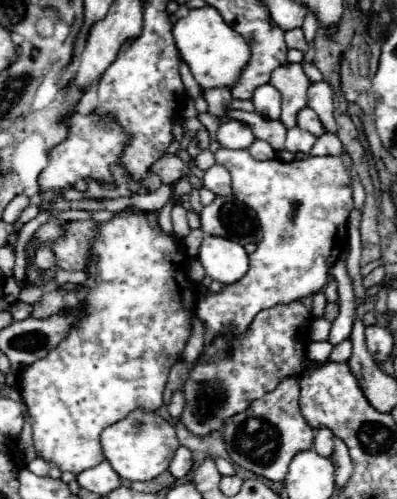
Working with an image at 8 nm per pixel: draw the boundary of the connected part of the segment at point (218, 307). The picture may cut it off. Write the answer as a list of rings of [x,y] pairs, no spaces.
[[[222,147],[216,151],[216,163],[226,167],[232,175],[234,197],[244,201],[256,211],[264,237],[258,243],[258,249],[250,255],[250,269],[240,281],[228,285],[220,293],[208,293],[204,299],[198,301],[196,315],[204,321],[206,331],[210,335],[222,333],[226,325],[236,327],[238,333],[244,333],[258,311],[274,307],[278,303],[292,303],[310,297],[328,283],[330,277],[328,271],[338,259],[340,251],[346,247],[346,223],[352,211],[352,177],[350,177],[352,163],[350,161],[352,159],[348,153],[336,157],[332,155],[308,157],[302,161],[284,163],[280,159],[256,161],[248,151],[242,149],[234,151]]]

